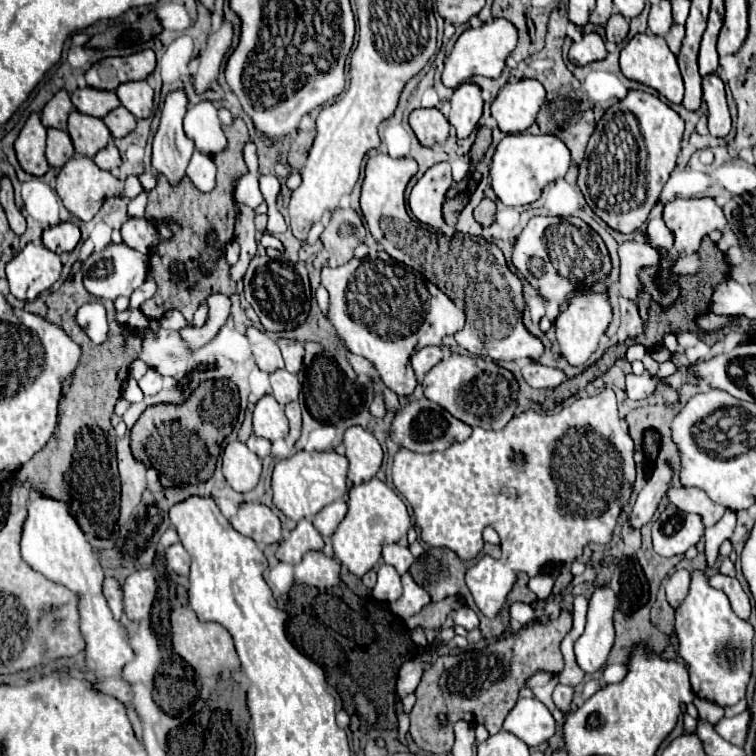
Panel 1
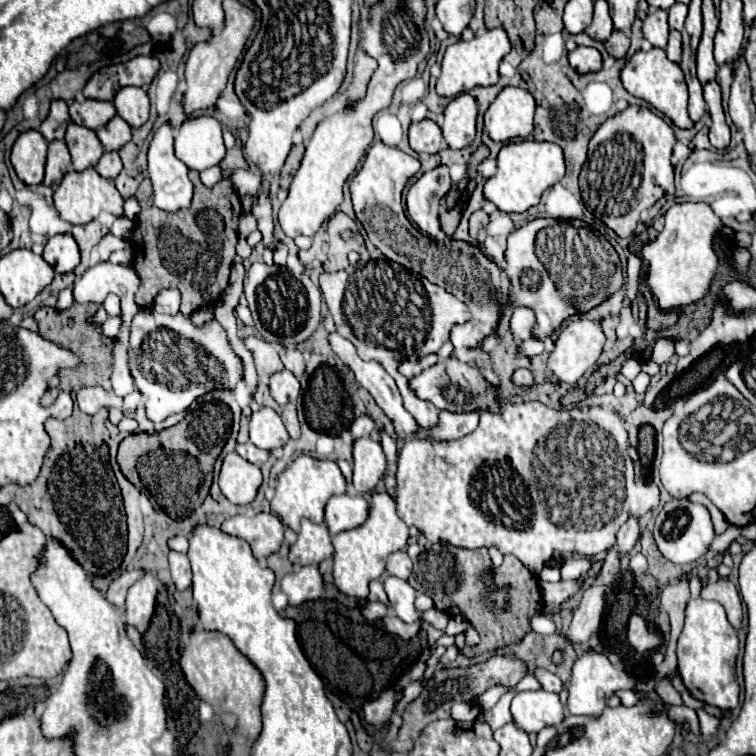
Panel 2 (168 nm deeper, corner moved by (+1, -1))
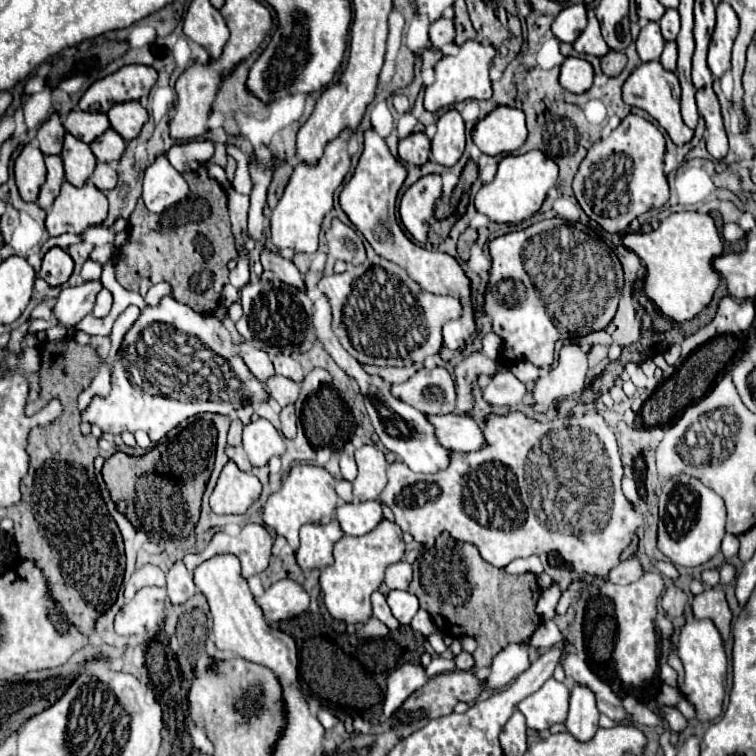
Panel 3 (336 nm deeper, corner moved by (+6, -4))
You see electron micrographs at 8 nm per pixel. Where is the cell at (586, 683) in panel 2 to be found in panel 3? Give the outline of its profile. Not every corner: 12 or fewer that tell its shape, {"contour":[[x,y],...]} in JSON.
{"contour":[[575,685],[567,731],[581,743],[593,739],[599,711],[591,689]]}

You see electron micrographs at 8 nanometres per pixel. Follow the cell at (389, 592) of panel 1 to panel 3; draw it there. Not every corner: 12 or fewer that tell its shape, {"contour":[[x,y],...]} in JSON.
{"contour":[[391,591],[387,603],[401,625],[419,611],[417,597]]}

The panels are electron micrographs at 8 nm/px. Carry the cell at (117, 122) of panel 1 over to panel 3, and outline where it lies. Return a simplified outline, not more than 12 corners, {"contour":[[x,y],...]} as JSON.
{"contour":[[107,129],[91,143],[97,161],[117,163],[125,141]]}

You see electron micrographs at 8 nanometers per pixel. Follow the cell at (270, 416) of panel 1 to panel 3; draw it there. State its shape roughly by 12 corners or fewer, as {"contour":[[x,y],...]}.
{"contour":[[269,421],[243,429],[243,449],[253,467],[285,453]]}

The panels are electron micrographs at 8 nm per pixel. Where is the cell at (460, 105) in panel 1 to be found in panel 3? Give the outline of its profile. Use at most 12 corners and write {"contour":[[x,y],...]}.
{"contour":[[451,109],[437,121],[431,161],[453,167],[465,149],[465,125]]}

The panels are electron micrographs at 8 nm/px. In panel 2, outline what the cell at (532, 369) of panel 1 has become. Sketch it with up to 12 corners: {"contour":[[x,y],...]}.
{"contour":[[520,368],[514,372],[514,382],[526,388],[534,384],[530,370]]}

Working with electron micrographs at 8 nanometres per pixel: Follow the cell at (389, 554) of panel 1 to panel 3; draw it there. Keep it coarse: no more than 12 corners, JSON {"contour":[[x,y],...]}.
{"contour":[[399,561],[387,567],[385,585],[407,591],[411,583],[411,565]]}

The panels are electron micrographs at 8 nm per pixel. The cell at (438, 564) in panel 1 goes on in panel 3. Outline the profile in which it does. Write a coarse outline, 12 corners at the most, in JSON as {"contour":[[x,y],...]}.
{"contour":[[449,535],[409,593],[475,669],[541,623],[537,575],[509,575]]}

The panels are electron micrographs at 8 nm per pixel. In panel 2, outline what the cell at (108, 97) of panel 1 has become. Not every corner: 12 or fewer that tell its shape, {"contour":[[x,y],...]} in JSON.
{"contour":[[106,100],[70,104],[72,122],[100,128],[116,116]]}

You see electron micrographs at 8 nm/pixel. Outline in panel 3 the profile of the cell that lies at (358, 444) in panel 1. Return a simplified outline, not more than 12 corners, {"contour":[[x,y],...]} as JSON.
{"contour":[[375,445],[355,451],[355,499],[377,499],[387,461]]}

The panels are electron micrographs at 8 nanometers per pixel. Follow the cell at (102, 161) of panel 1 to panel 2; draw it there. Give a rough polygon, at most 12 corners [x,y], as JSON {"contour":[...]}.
{"contour":[[104,152],[94,168],[114,180],[122,170],[118,152]]}

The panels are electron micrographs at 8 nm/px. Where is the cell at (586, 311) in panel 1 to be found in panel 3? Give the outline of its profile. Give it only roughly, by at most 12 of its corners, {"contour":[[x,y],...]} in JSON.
{"contour":[[565,343],[533,389],[533,409],[583,391],[587,353]]}

